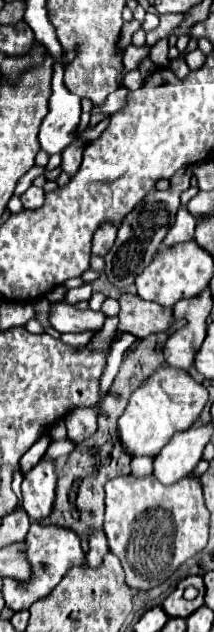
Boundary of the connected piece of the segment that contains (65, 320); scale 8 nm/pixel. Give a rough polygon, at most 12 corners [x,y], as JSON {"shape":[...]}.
{"shape":[[67,302],[49,308],[49,324],[61,334],[101,328],[103,312]]}

